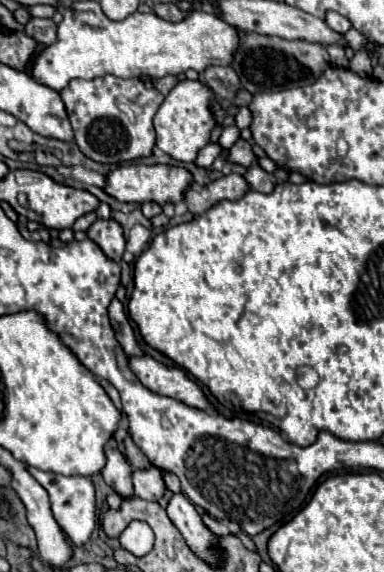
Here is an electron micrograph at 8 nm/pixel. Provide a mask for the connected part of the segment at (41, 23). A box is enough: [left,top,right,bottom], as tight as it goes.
[26,19,56,45]

